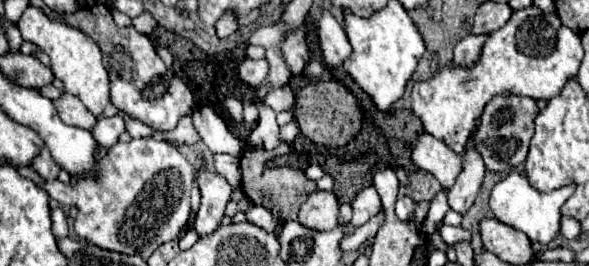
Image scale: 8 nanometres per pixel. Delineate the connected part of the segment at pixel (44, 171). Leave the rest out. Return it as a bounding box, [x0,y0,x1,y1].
[31,148,61,180]

